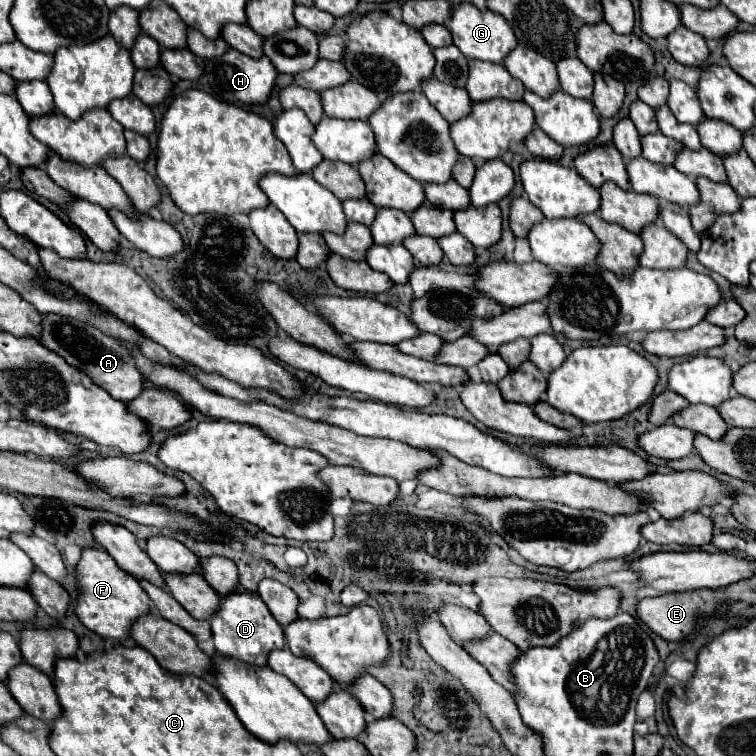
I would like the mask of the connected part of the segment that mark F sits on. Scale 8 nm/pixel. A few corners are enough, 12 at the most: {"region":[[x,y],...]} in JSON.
{"region":[[99,548],[77,564],[79,620],[111,644],[151,614],[139,580]]}

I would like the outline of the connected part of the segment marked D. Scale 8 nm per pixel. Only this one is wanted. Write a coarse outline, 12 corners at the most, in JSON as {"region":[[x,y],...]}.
{"region":[[237,590],[211,618],[219,656],[259,668],[285,648],[261,598]]}

